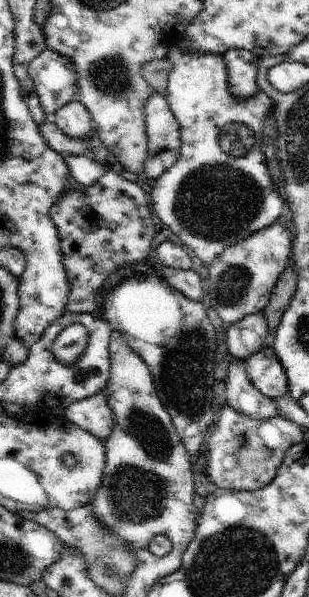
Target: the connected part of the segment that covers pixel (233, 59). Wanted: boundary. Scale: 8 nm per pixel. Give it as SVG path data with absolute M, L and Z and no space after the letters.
M231 49L223 55L227 70L227 86L239 102L261 93L257 86L259 58L245 49Z

